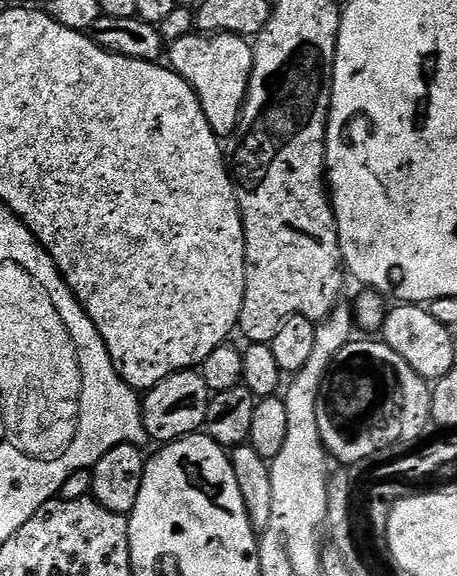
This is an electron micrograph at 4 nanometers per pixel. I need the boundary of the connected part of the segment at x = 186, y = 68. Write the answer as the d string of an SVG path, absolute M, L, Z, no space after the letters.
M228 31L192 33L173 41L165 51L165 59L195 90L201 109L209 121L209 129L220 137L230 137L239 126L239 110L247 99L249 77L253 73L254 46L244 36Z

